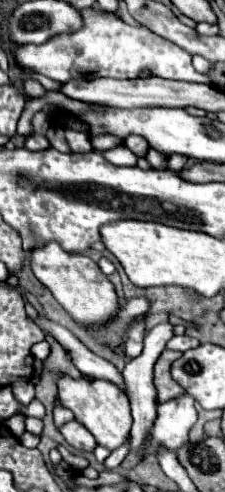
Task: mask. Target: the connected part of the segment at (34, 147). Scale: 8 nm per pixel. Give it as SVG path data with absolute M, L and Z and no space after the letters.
M33 133L25 139L24 147L30 151L42 151L50 147L45 135Z

